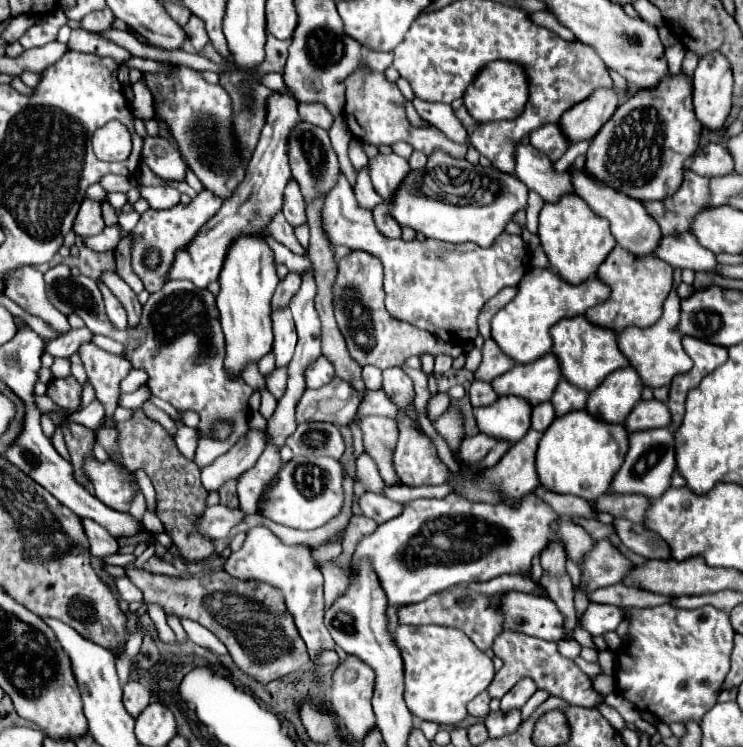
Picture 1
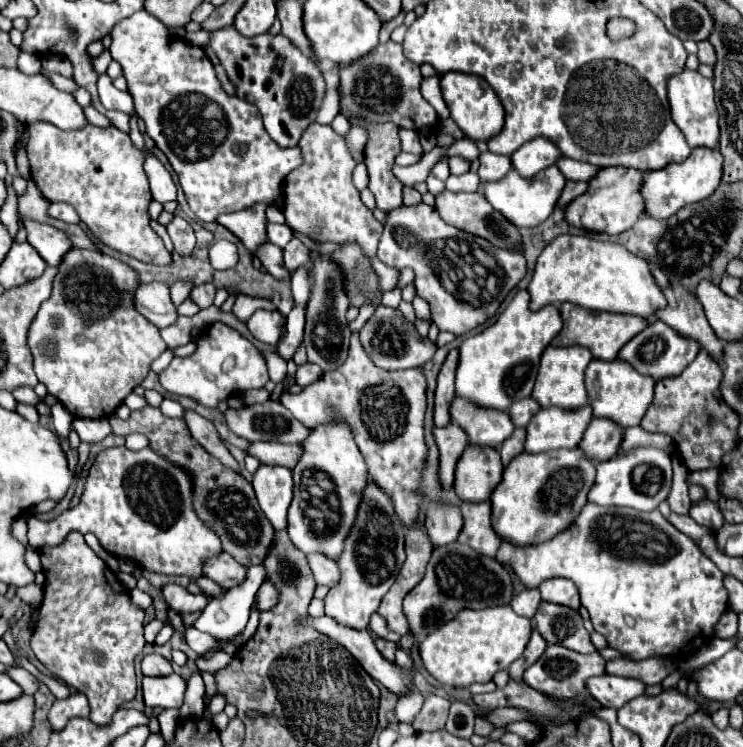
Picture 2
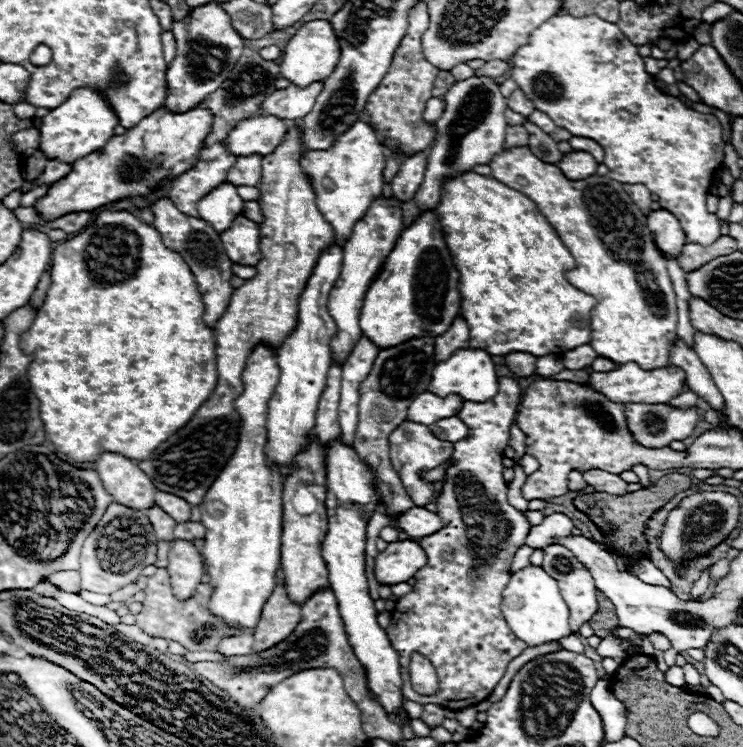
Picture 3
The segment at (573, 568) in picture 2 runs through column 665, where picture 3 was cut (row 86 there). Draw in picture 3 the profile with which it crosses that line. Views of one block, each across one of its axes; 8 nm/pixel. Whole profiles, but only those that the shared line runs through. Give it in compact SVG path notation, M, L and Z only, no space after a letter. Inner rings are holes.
M552 16L548 18L542 26L536 28L536 32L532 32L530 36L530 42L526 46L522 46L516 54L514 54L514 68L512 68L512 74L510 78L516 82L516 86L524 92L524 96L528 100L532 100L534 108L552 116L552 122L568 132L572 132L572 136L584 136L584 138L592 138L596 140L604 152L606 152L606 160L604 164L610 168L608 176L612 180L618 180L622 184L644 184L652 194L656 194L662 204L664 210L672 212L678 220L680 220L680 226L686 234L686 240L688 242L698 242L698 244L712 244L720 238L720 220L716 214L710 214L706 210L706 196L708 196L708 190L710 190L710 182L712 182L712 174L720 168L722 160L724 160L724 142L722 142L722 126L718 122L718 118L714 114L700 114L692 108L688 108L684 102L680 102L678 98L674 96L668 96L664 92L660 92L656 86L654 86L654 78L644 70L644 62L642 62L642 56L636 52L636 46L622 34L622 30L612 24L612 22L606 22L598 16L584 16L584 18L574 18L574 16Z

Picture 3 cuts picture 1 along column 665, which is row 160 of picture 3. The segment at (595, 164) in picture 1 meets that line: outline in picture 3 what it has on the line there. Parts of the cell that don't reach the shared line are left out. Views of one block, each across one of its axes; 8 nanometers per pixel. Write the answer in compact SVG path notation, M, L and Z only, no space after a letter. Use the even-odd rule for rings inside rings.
M200 104L188 112L170 112L166 106L158 108L152 116L146 116L140 124L128 128L126 134L112 136L100 152L72 164L72 172L54 182L48 194L40 198L34 208L42 218L52 220L76 210L90 212L124 198L146 198L160 186L160 182L174 180L196 166L204 140L212 130L212 118L212 112Z

